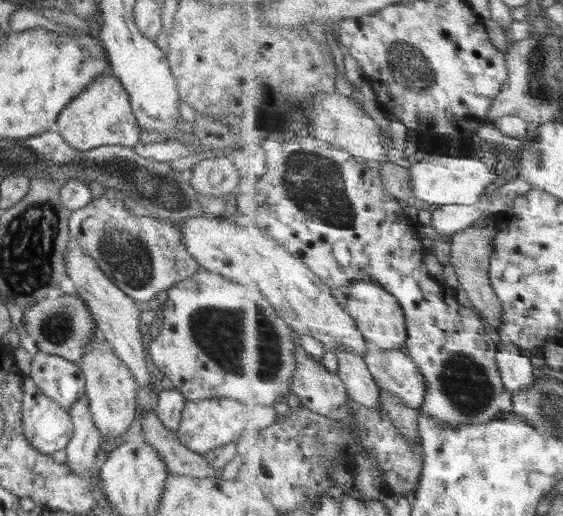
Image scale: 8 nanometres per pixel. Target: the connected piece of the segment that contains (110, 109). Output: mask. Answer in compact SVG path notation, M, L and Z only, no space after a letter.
M112 73L95 77L77 97L73 97L55 119L58 132L71 147L89 151L104 145L135 147L141 143L140 127L122 83Z

